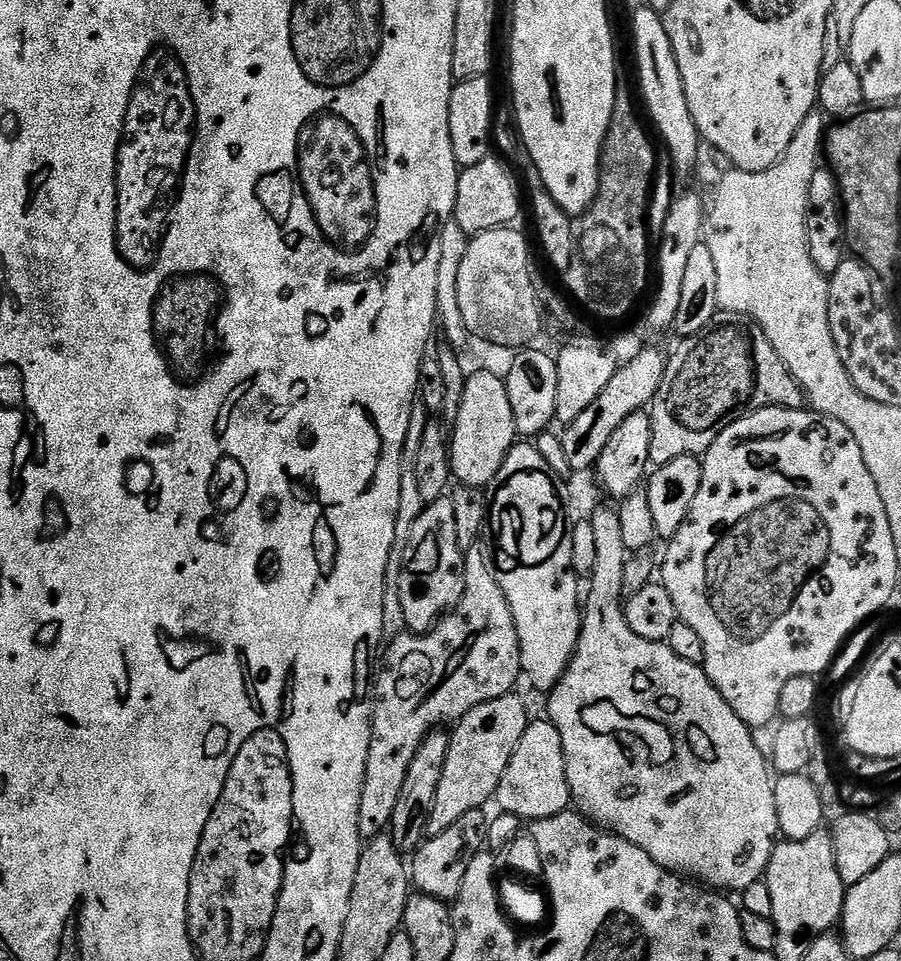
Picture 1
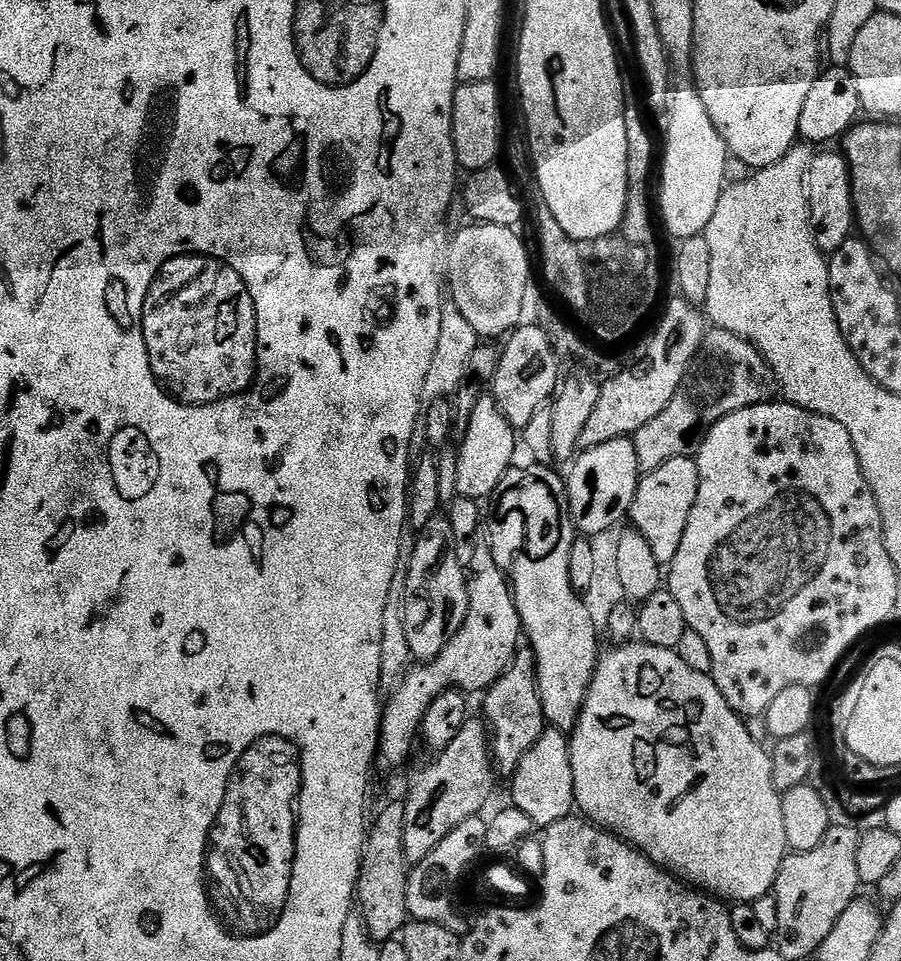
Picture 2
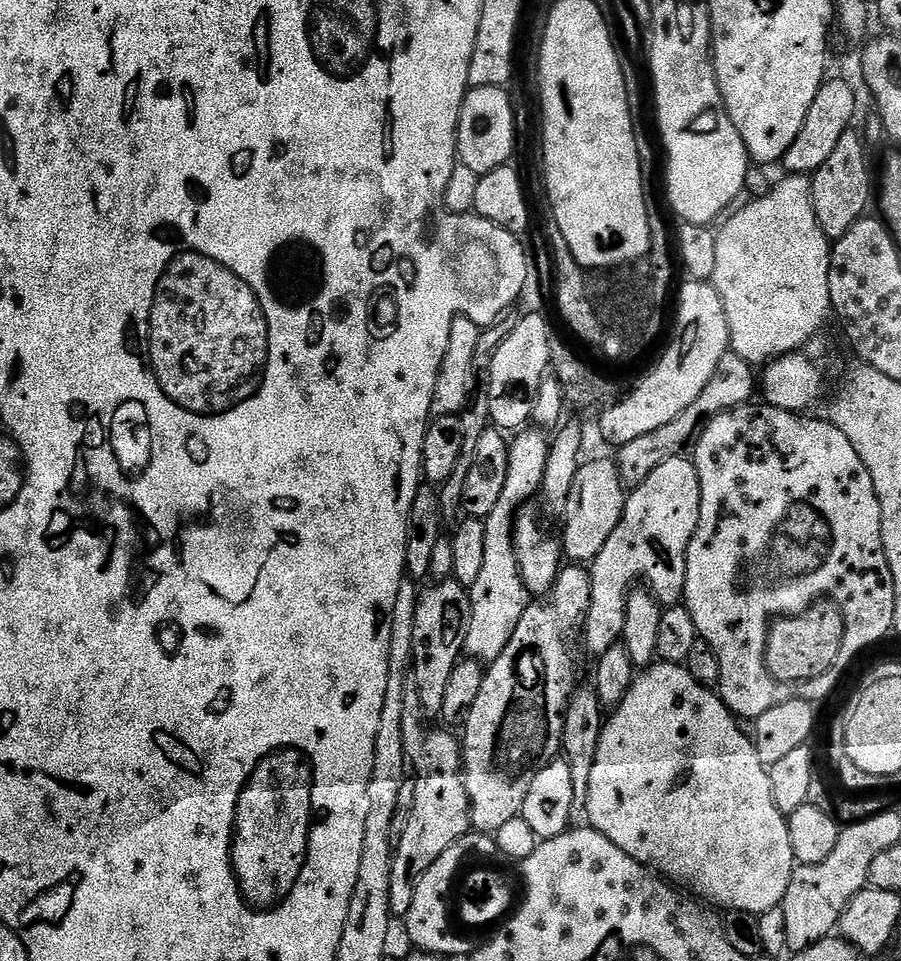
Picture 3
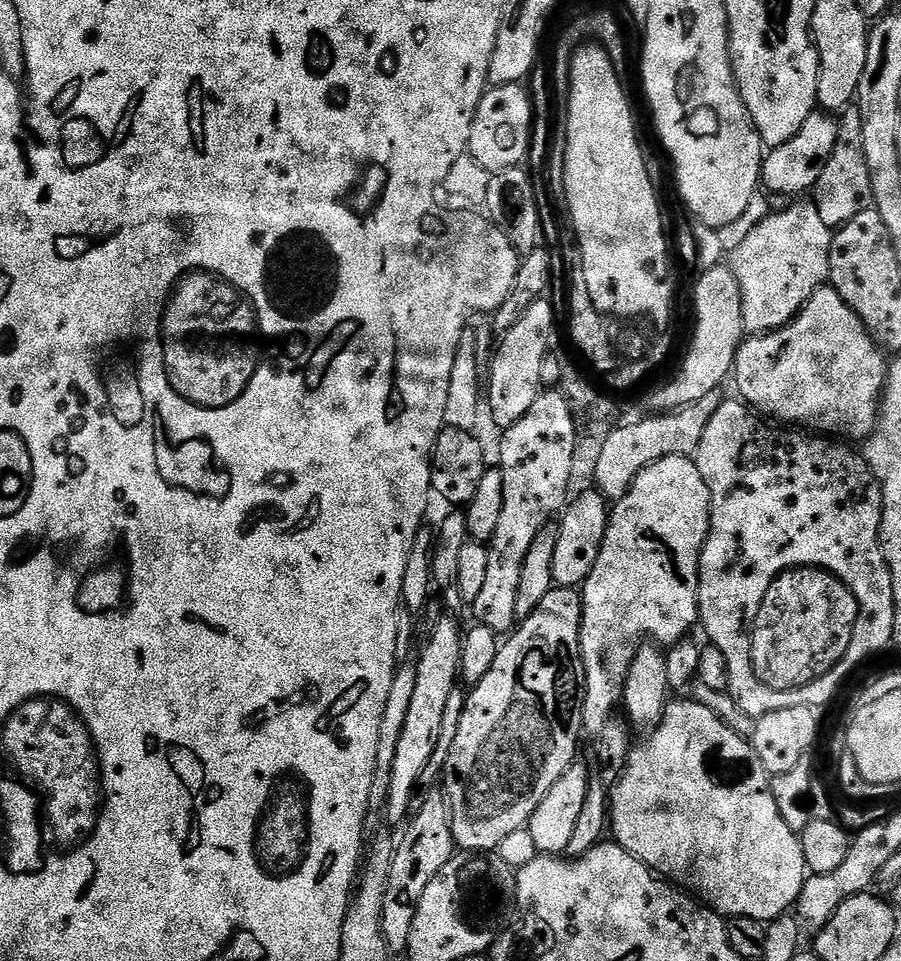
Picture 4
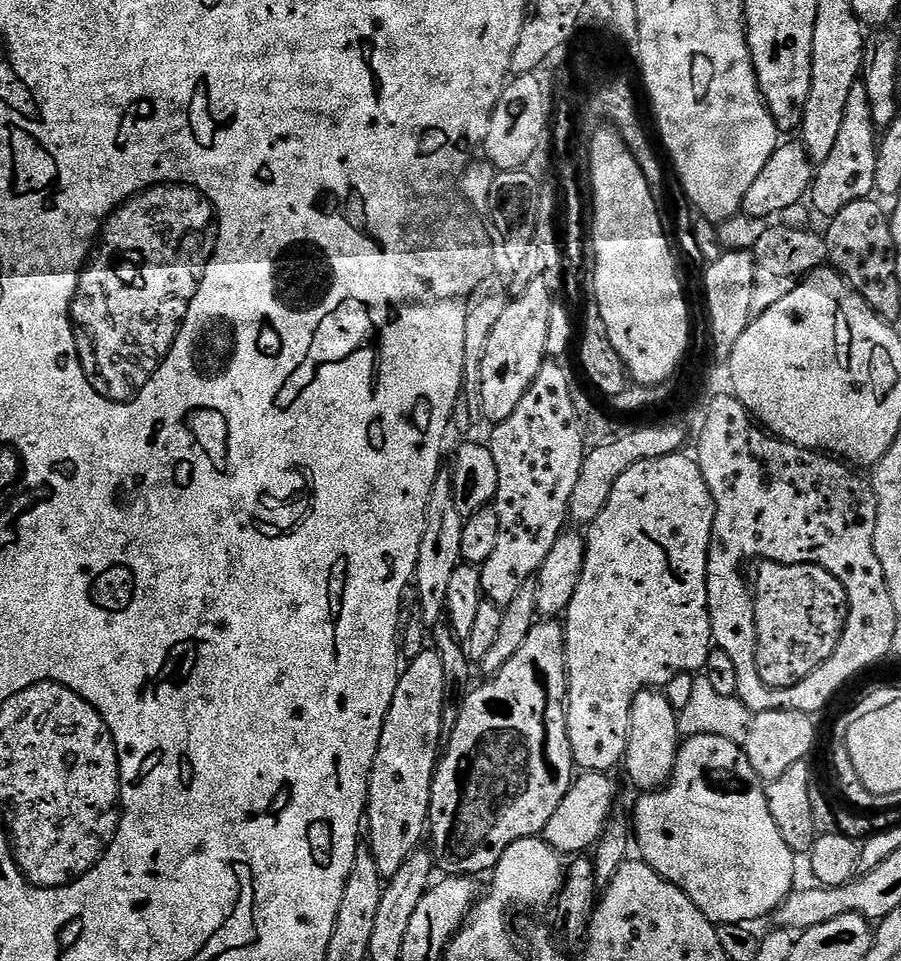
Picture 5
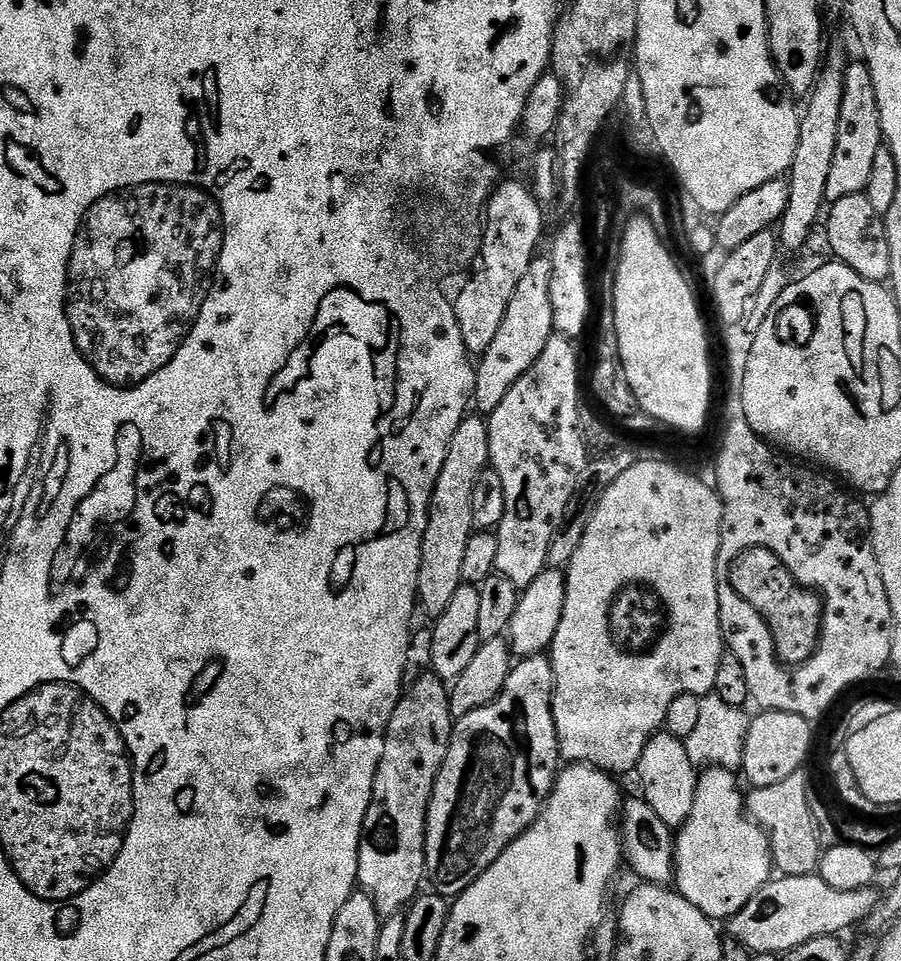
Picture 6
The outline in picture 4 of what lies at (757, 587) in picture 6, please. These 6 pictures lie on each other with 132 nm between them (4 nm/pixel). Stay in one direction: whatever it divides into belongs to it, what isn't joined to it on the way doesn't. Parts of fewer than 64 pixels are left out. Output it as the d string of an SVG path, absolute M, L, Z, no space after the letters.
M795 568L775 579L752 623L752 672L764 686L789 692L816 681L845 656L857 624L853 592L821 568Z

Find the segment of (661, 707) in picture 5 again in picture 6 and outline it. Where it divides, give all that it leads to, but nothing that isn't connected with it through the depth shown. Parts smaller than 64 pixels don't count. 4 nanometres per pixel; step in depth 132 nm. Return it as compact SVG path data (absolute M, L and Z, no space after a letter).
M661 730L650 738L646 750L642 750L642 758L638 762L635 775L640 776L640 788L642 799L670 826L678 830L690 818L690 810L694 810L694 798L696 797L696 782L698 768L692 764L687 754L685 741L672 735L671 731Z

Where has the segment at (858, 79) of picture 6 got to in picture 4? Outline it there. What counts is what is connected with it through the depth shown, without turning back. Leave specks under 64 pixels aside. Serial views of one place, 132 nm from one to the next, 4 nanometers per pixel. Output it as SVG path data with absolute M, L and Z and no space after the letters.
M849 106L839 113L838 138L834 138L834 150L830 150L830 158L826 158L820 169L822 175L814 189L814 203L822 222L835 230L850 222L854 214L862 214L862 210L872 204L870 170L866 170L866 154L862 151L862 120L856 107Z

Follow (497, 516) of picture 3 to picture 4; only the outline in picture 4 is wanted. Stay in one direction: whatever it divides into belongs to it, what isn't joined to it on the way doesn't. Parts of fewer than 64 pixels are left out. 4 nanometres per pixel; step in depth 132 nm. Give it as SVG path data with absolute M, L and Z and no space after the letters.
M541 391L534 406L530 406L514 426L503 429L501 442L498 467L502 474L502 514L494 529L494 538L487 541L489 568L482 591L470 605L470 612L476 615L476 624L485 624L497 634L508 634L518 624L514 605L518 599L522 561L534 538L538 538L544 527L553 523L569 503L568 483L570 462L574 460L576 449L576 427L563 391Z

